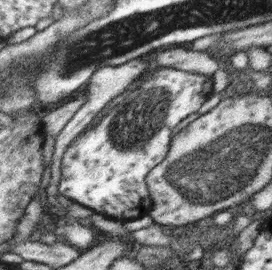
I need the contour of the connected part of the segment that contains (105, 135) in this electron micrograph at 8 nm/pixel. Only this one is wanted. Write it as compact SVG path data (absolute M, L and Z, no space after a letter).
M155 67L155 76L141 88L132 90L128 97L112 108L93 128L80 134L67 149L61 161L61 178L58 185L59 195L77 202L99 214L119 221L150 216L154 202L147 181L150 172L170 153L173 130L195 112L211 92L211 80L175 68Z

